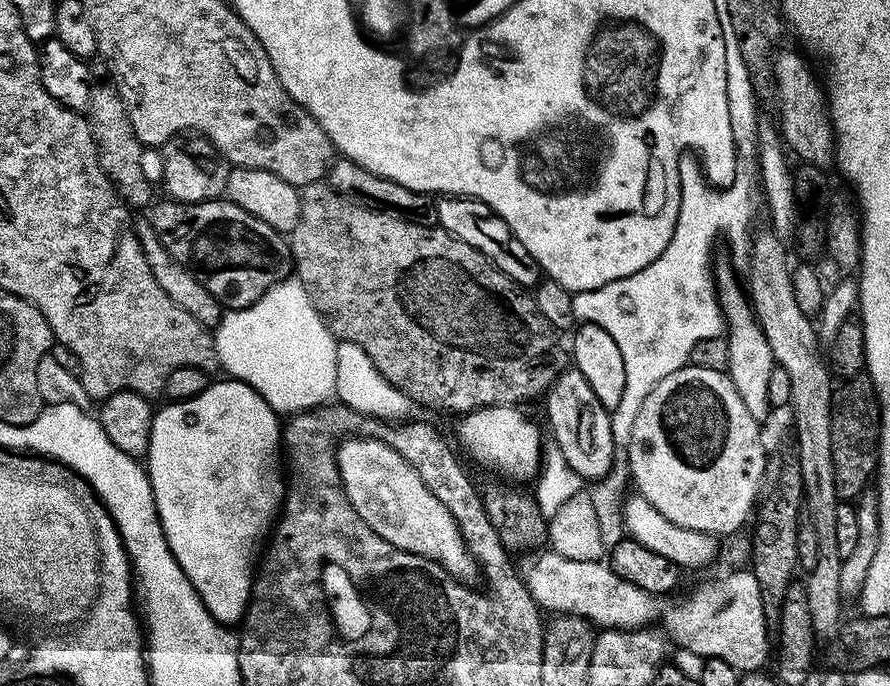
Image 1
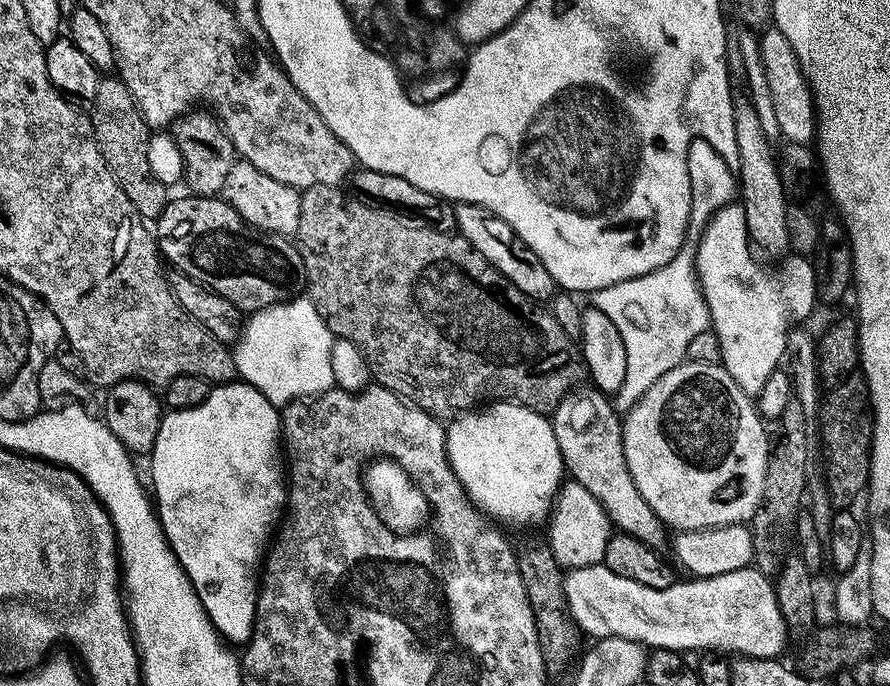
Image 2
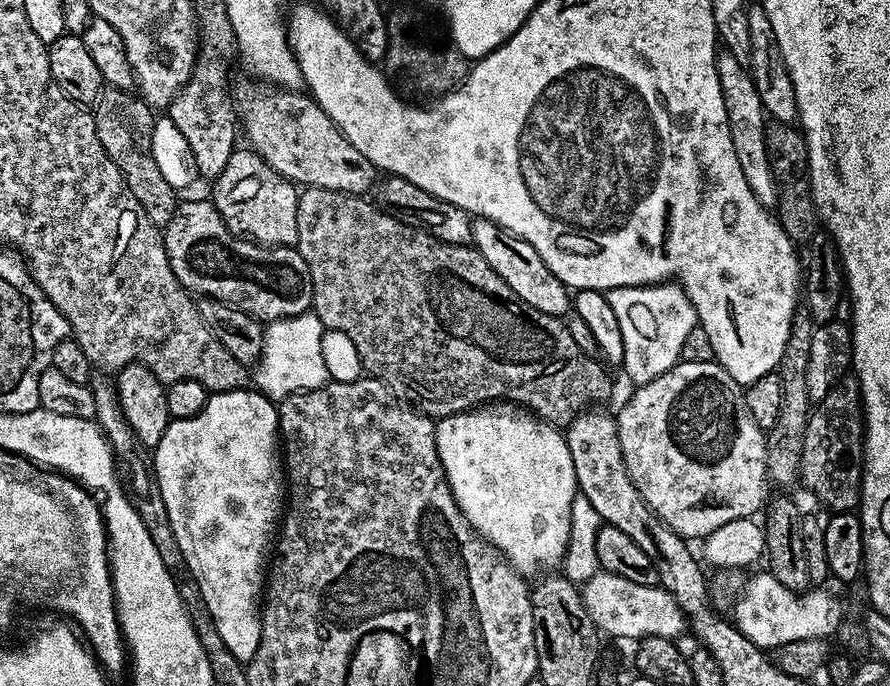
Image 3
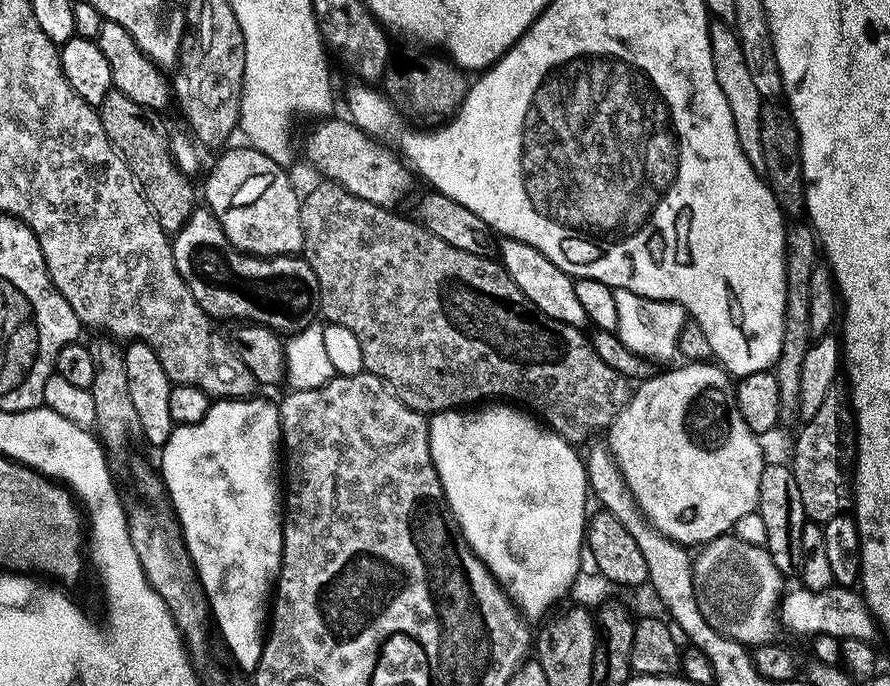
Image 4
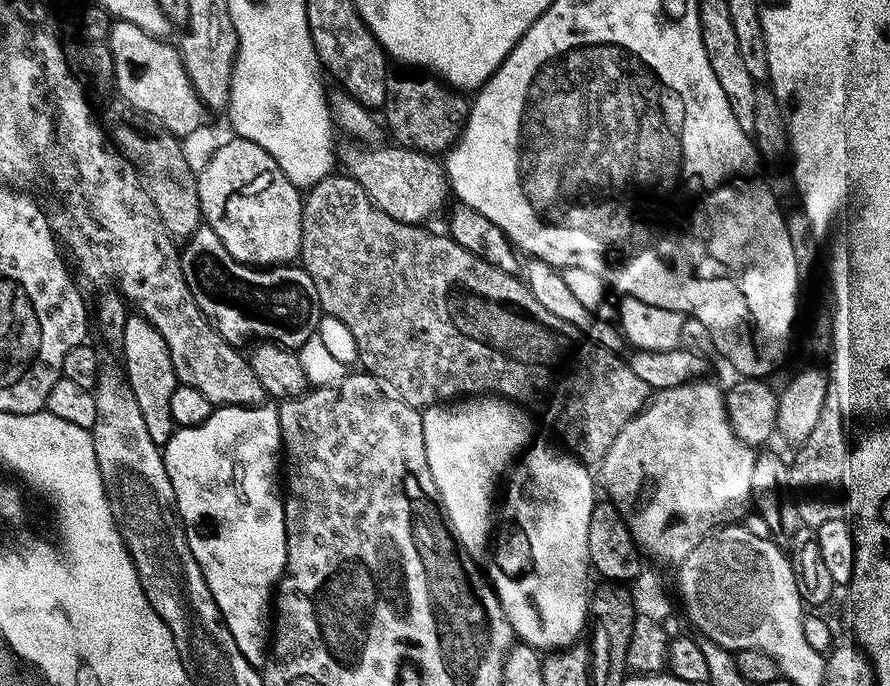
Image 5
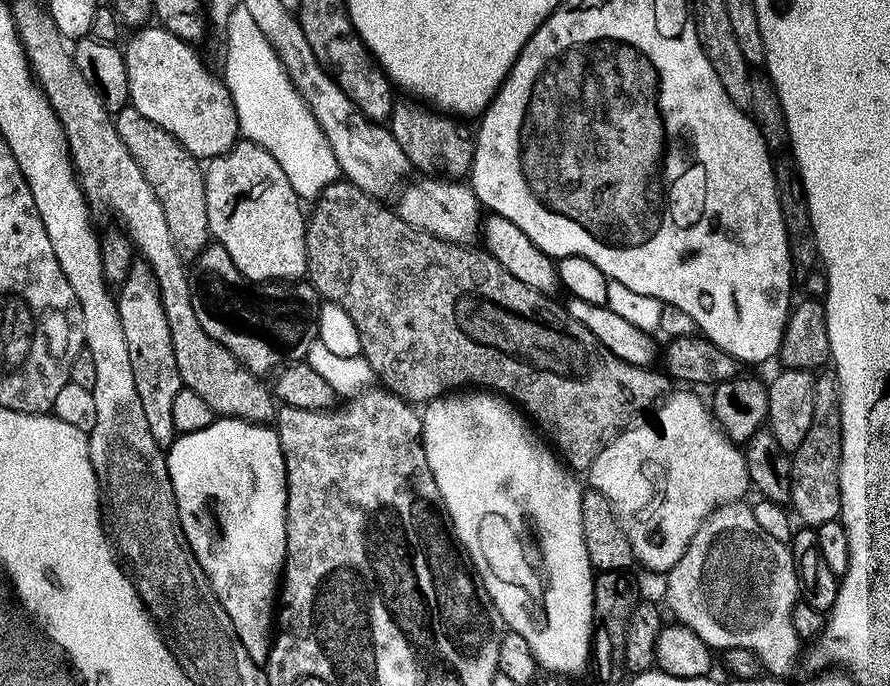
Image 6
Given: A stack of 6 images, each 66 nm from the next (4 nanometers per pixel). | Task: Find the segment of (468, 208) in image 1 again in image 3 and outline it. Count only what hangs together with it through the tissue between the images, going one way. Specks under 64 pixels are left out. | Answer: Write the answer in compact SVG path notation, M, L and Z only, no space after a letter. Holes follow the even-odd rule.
M479 218L472 220L472 239L471 243L480 251L482 258L494 266L494 274L522 298L534 310L542 310L542 314L563 317L570 308L570 292L561 284L560 279L553 274L550 266L542 262L538 250L530 246L530 242L520 240L510 232L499 228L492 220L482 220Z

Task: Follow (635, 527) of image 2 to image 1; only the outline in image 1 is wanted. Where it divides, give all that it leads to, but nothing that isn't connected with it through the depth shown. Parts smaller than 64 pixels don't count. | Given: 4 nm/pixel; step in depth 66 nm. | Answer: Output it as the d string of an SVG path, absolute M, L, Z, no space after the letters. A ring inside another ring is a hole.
M569 367L569 372L561 371L552 385L548 387L548 424L552 427L551 439L558 442L562 448L563 457L570 468L573 468L584 482L595 482L604 476L614 462L614 436L611 434L610 412L598 400L590 383L575 367Z

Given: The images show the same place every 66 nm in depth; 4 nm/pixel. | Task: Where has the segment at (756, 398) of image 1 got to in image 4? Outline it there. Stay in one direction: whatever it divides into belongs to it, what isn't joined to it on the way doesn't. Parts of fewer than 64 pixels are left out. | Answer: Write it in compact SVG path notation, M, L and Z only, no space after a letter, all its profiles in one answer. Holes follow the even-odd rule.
M765 177L746 178L746 180L730 180L718 194L706 194L706 202L702 204L692 236L692 244L680 264L680 288L676 290L672 302L678 303L684 311L706 333L706 339L710 342L710 350L721 368L733 377L749 376L755 372L769 371L775 365L778 358L778 350L782 350L782 330L784 329L784 311L786 310L786 298L788 287L786 286L786 258L784 257L784 238L786 235L786 217L776 201L776 196L768 187Z

